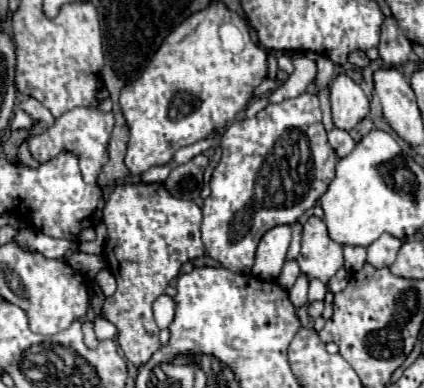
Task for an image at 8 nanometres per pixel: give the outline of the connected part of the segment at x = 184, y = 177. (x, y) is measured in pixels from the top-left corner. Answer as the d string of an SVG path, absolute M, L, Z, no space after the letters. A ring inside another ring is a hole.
M197 155L189 163L173 167L165 181L167 191L179 199L199 201L199 193L203 187L203 171L205 171L207 163L209 163L209 159L205 155Z

